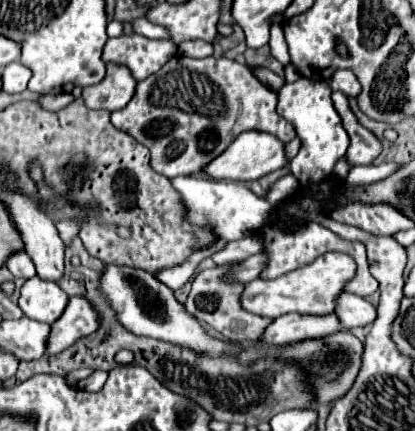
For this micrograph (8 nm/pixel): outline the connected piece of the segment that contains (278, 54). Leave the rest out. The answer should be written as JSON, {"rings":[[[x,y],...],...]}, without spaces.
{"rings":[[[274,25],[270,27],[270,49],[272,49],[272,55],[282,63],[282,65],[288,65],[290,61],[290,55],[288,55],[288,47],[286,47],[286,41],[284,41],[284,33],[282,33],[282,27],[280,25]]]}

